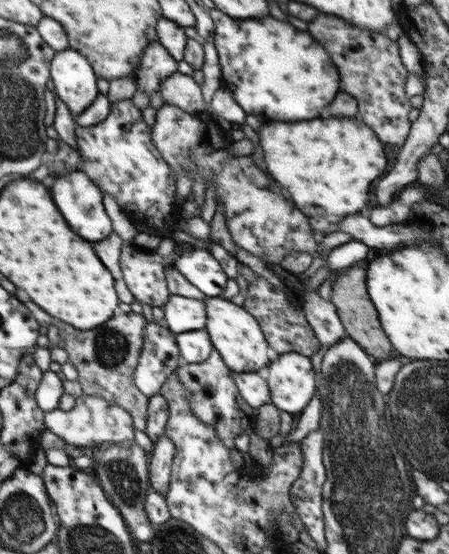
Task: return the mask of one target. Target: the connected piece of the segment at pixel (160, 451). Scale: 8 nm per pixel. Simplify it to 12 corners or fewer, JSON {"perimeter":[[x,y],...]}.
{"perimeter":[[164,431],[148,461],[150,487],[166,495],[175,444]]}

